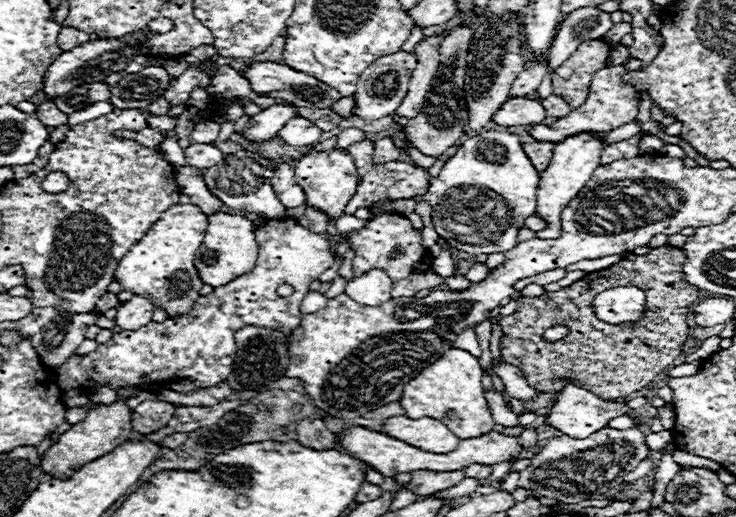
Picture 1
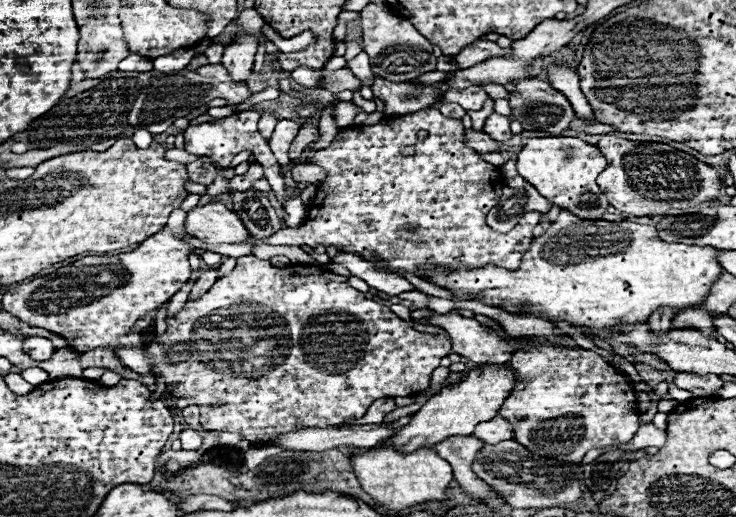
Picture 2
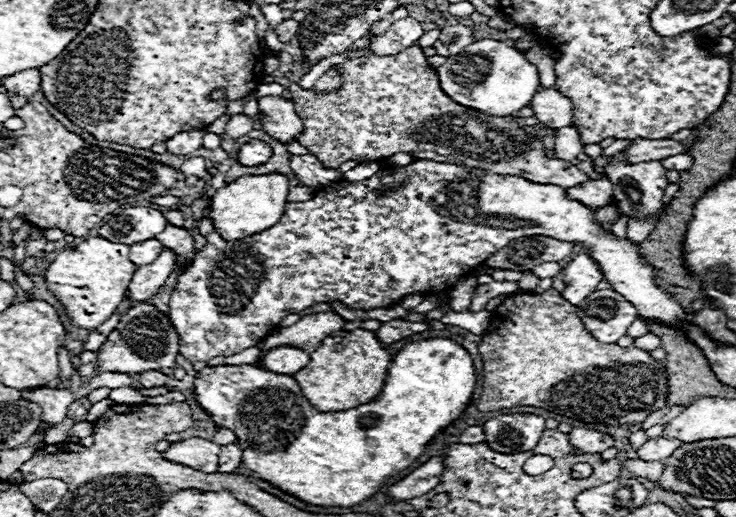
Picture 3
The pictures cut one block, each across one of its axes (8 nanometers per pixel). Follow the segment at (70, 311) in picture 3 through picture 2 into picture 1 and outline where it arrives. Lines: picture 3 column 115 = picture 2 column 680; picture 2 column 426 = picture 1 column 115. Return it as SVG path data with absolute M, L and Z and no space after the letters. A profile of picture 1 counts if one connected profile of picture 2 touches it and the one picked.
M174 204L156 224L152 224L150 232L140 240L140 244L134 244L120 260L114 272L116 282L122 286L122 290L146 296L154 308L164 308L168 316L188 314L194 302L200 298L200 288L204 286L194 266L194 254L204 240L206 226L208 218L198 206Z

